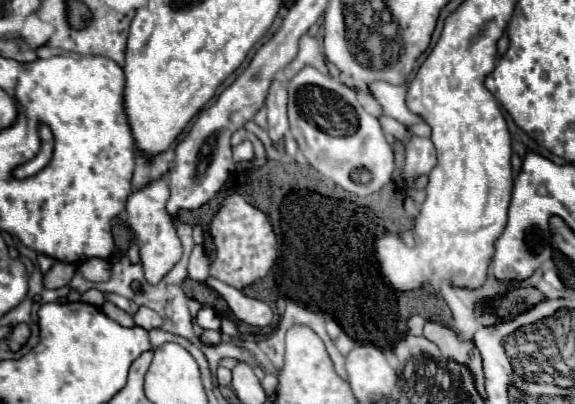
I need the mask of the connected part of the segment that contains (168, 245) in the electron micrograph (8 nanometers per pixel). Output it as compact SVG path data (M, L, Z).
M159 179L151 185L147 185L145 189L131 193L127 199L127 209L125 209L127 211L127 223L133 227L133 231L137 235L137 243L141 245L139 255L141 255L145 279L151 285L159 283L175 267L175 263L181 259L181 251L183 251L181 241L175 233L175 223L165 209L167 199L169 199L167 179Z

